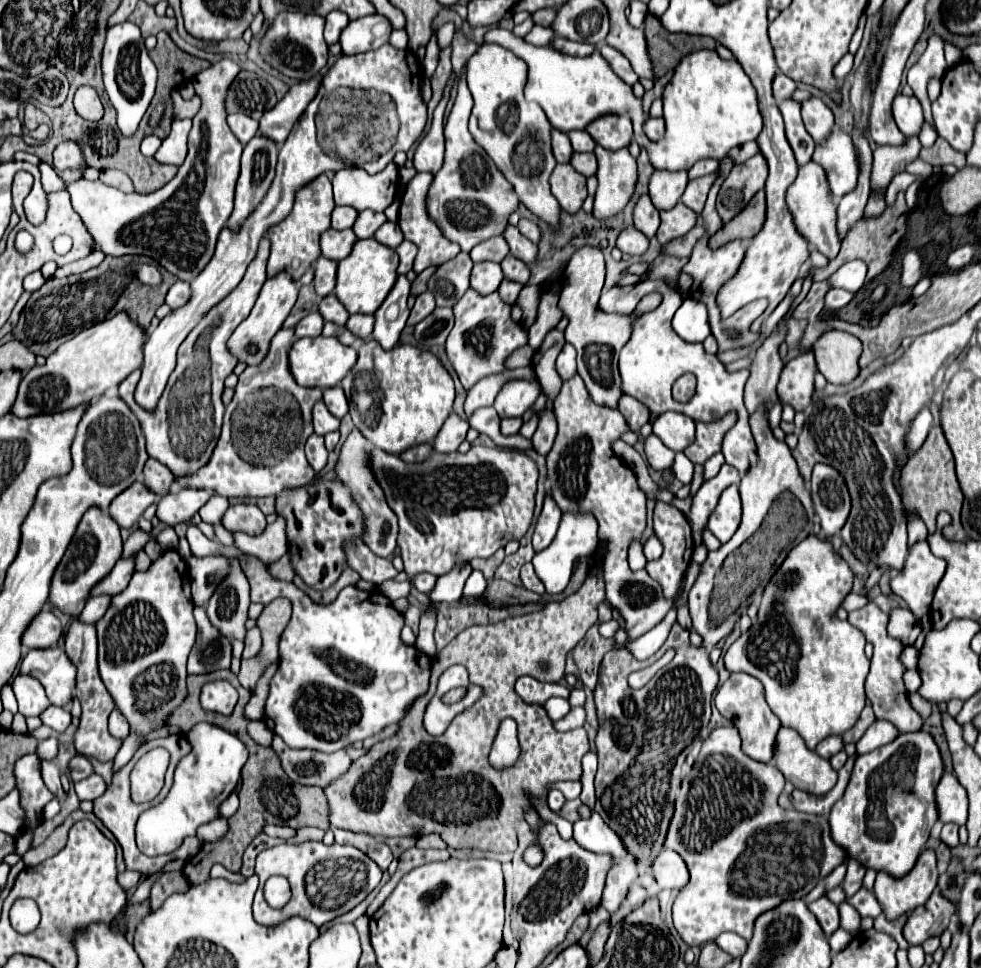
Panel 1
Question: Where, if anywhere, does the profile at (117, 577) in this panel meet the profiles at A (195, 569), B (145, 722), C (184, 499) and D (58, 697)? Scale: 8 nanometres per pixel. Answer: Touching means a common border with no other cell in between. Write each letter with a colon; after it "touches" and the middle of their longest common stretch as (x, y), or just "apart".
A: apart
B: touches (126, 586)
C: apart
D: apart

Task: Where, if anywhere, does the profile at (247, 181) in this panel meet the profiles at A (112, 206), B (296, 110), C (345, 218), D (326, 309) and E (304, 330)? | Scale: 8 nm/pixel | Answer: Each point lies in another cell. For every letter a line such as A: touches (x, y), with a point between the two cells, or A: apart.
A: touches (235, 185)
B: touches (268, 138)
C: apart
D: apart
E: apart

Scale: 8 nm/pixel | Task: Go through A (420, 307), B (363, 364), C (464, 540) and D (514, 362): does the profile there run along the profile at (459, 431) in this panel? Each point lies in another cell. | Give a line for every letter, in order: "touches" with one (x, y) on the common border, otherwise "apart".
A: apart
B: touches (441, 426)
C: touches (445, 452)
D: apart

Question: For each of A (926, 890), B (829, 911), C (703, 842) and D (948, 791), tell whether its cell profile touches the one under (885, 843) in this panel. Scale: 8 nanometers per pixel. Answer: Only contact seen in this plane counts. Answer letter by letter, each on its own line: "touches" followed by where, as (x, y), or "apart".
A: touches (907, 873)
B: apart
C: touches (833, 839)
D: touches (934, 798)

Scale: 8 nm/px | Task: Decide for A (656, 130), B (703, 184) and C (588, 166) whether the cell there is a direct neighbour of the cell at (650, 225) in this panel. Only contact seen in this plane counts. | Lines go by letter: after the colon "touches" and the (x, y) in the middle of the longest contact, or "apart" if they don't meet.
A: apart
B: apart
C: apart

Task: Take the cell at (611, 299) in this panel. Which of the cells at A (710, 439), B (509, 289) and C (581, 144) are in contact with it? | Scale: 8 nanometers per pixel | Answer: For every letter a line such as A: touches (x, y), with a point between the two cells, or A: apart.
A: touches (718, 420)
B: apart
C: apart

